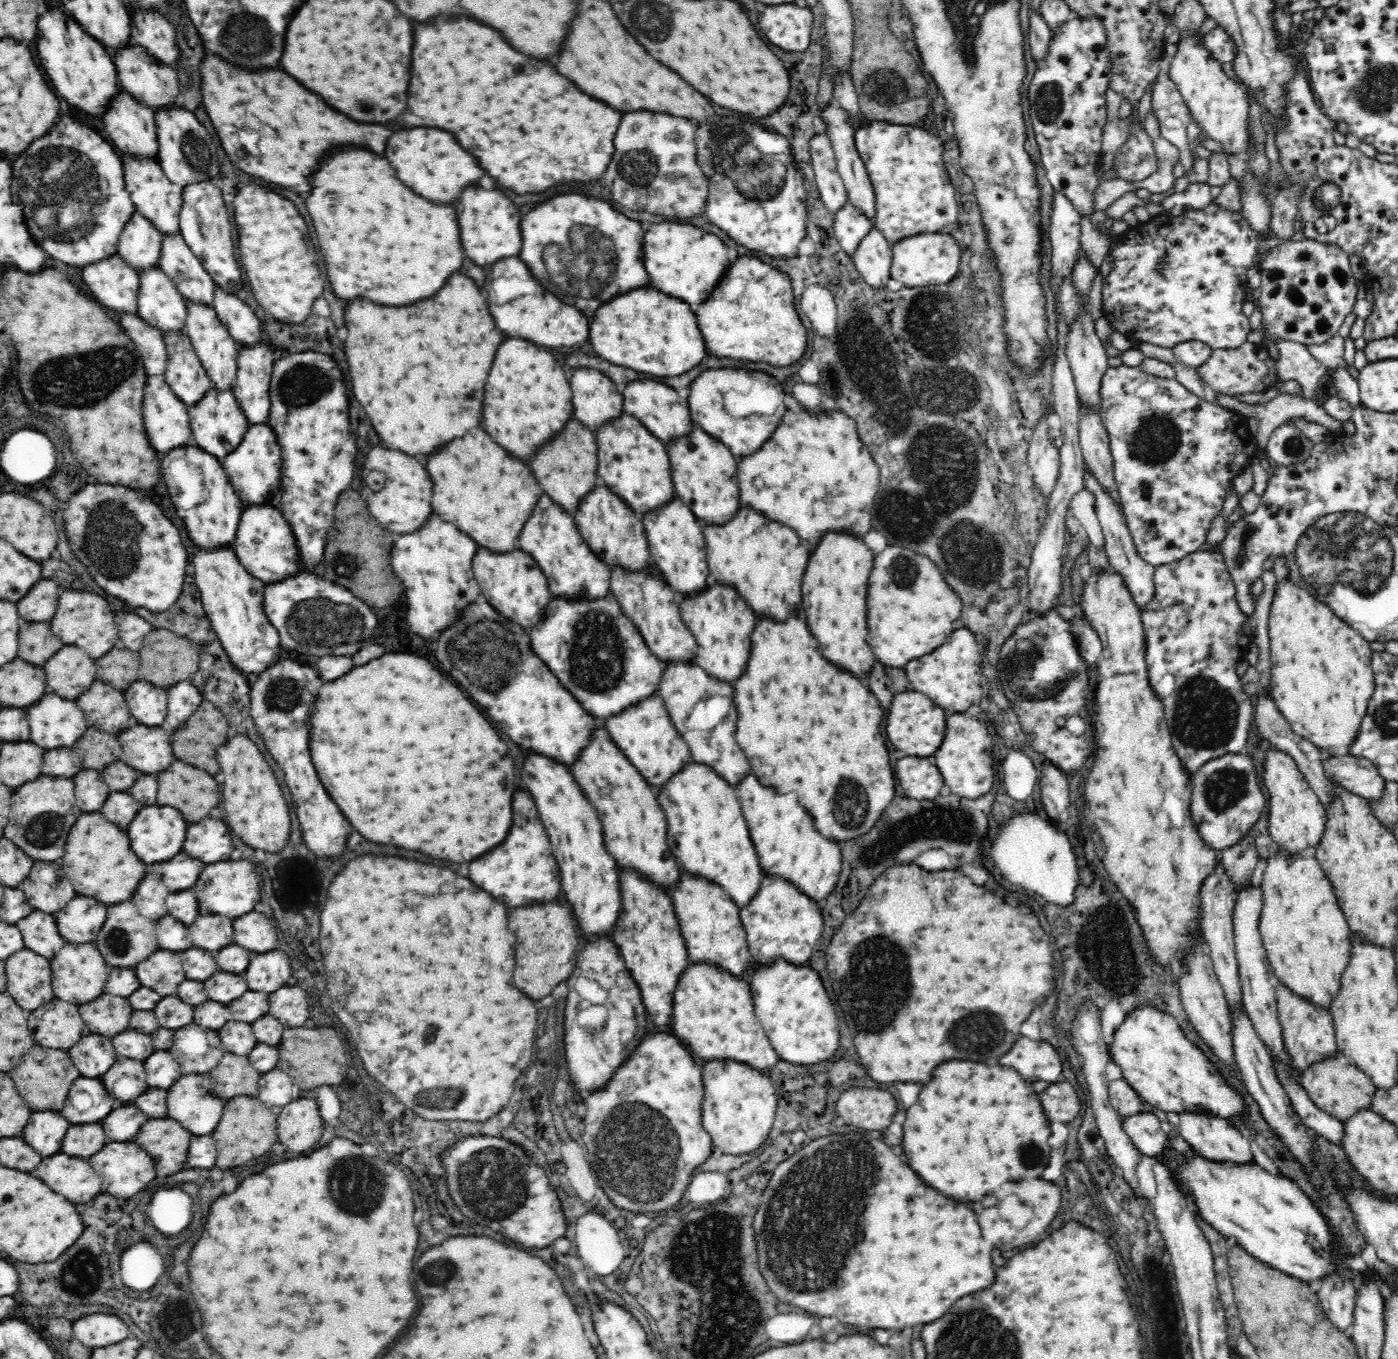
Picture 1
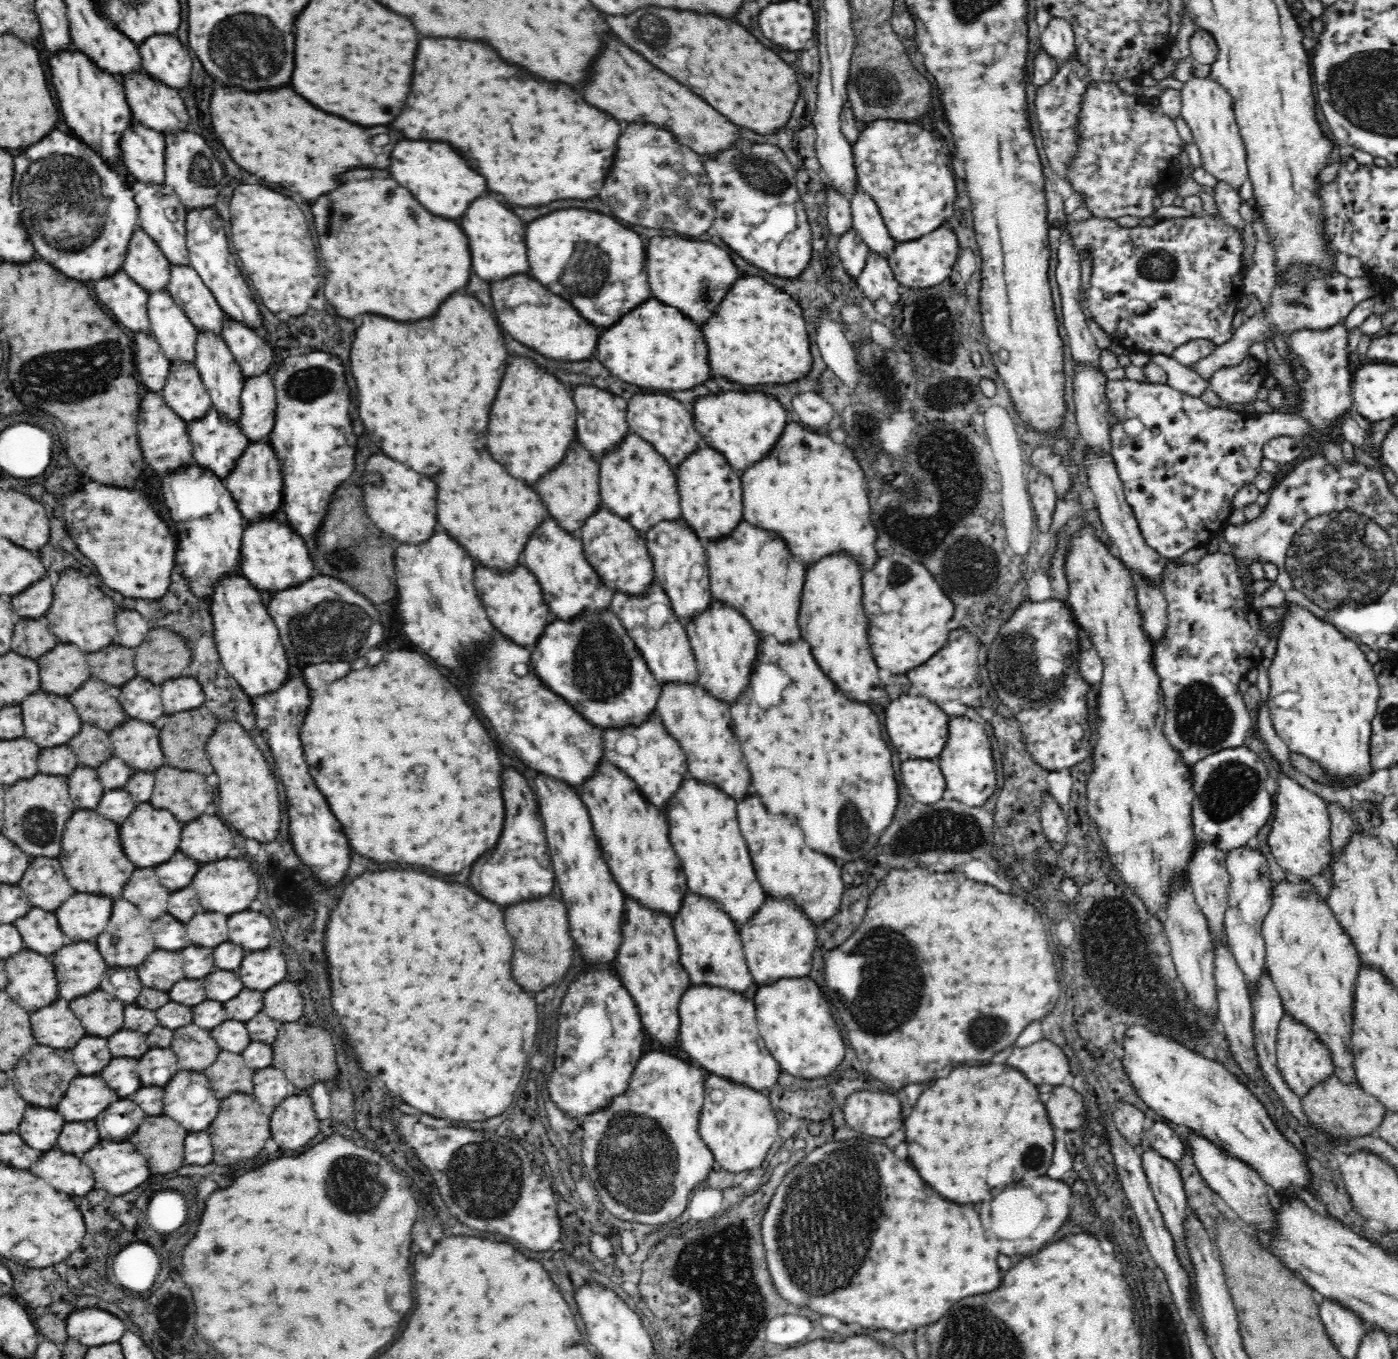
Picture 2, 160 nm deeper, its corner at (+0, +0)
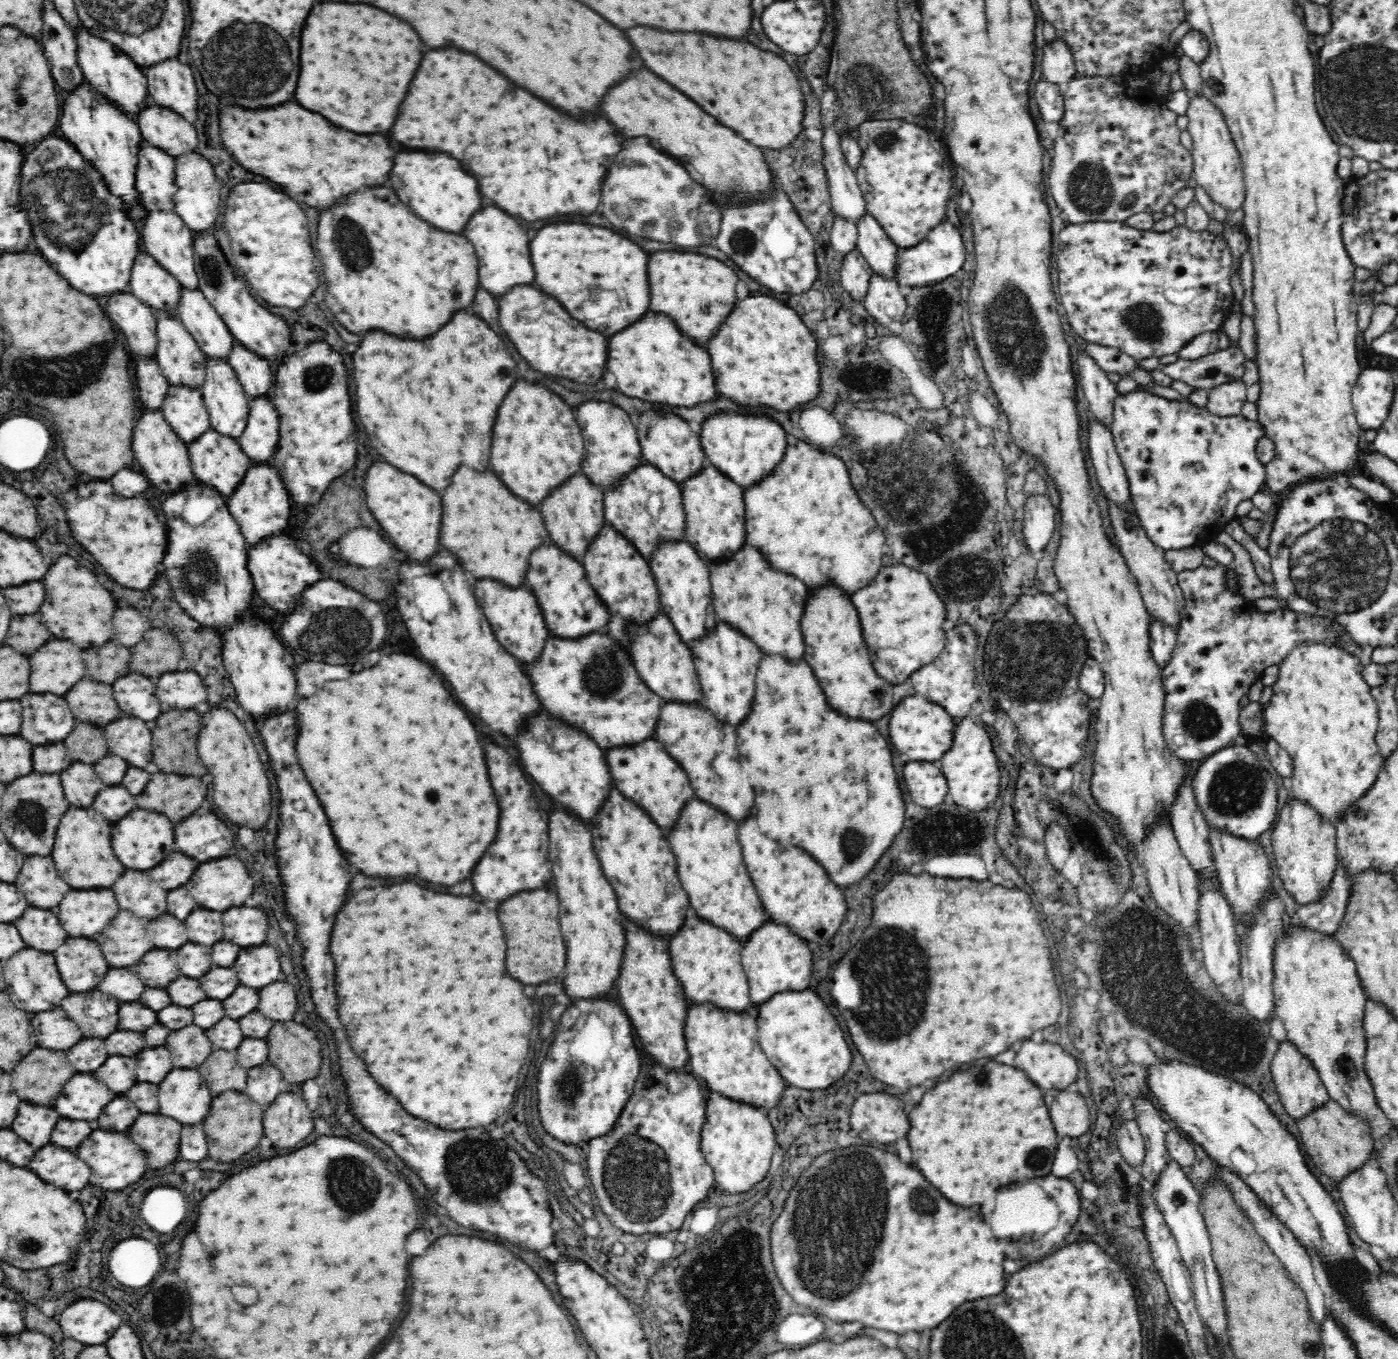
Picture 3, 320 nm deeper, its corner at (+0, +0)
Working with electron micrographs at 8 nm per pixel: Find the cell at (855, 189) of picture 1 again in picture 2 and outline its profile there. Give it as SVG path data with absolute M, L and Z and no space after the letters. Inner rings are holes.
M860 186L849 201L853 228L858 231L858 235L862 237L870 252L878 253L888 260L897 242L889 235L886 223L878 212L878 206Z

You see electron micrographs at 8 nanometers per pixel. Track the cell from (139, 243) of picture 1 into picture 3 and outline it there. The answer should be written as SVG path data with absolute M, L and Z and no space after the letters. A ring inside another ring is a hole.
M146 251L134 259L128 291L155 313L181 320L177 310L182 287L176 277L162 268Z

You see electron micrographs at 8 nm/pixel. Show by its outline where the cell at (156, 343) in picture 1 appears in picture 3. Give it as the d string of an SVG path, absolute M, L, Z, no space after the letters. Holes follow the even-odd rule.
M156 358L140 359L137 364L138 396L146 410L160 410L169 389L168 381L161 374Z

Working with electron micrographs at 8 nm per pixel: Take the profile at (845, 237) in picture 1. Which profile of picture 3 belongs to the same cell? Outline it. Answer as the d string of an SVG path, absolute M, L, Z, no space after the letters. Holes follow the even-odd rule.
M858 249L850 251L841 264L841 285L858 303L864 303L873 270Z

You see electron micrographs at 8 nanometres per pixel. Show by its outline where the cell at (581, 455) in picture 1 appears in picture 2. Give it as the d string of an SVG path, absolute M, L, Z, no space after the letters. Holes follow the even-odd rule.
M578 442L568 448L566 458L562 460L562 464L558 464L552 472L548 472L548 476L540 478L538 486L538 494L544 502L544 506L550 512L550 518L556 518L556 523L560 525L560 529L574 534L581 540L581 528L596 511L601 508L601 494L599 493L599 468L600 465L596 459L590 457L590 453L586 451Z

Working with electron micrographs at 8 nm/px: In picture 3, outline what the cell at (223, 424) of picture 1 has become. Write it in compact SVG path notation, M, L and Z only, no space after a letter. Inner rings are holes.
M212 428L194 442L187 444L187 447L196 484L216 488L216 491L224 498L228 498L235 491L235 488L242 482L245 472L252 465L250 459L242 451L239 441L222 436Z

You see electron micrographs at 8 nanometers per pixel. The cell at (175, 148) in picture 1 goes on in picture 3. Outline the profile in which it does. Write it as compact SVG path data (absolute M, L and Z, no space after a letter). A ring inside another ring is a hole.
M196 151L176 157L176 176L177 186L174 195L175 213L184 221L184 225L192 231L193 238L202 233L213 233L214 224L220 212L220 184L214 176L214 168L206 158Z

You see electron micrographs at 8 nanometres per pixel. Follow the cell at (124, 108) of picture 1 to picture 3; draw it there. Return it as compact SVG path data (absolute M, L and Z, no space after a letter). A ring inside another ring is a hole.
M146 142L141 144L138 158L135 187L141 194L141 204L150 211L174 211L174 195L177 191L176 161L168 153L164 153L160 148Z

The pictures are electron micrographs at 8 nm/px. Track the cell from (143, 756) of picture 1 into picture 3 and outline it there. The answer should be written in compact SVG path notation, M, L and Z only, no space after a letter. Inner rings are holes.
M136 717L117 718L104 725L104 736L110 752L124 758L132 766L144 768L152 760L152 733L144 721Z

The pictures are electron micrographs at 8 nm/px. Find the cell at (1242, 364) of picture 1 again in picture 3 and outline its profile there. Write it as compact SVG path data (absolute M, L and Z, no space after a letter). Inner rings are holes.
M1241 381L1222 384L1218 388L1209 390L1205 407L1214 416L1238 416L1246 402L1246 389Z

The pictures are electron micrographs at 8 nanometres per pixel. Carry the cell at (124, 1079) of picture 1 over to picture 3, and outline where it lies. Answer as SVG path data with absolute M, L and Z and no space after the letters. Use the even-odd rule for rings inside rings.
M110 1056L94 1074L112 1092L124 1092L136 1084L136 1060L128 1056Z

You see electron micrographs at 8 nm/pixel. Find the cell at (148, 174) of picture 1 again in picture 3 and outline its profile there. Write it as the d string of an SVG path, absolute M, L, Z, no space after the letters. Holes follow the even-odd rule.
M151 211L142 226L142 245L148 255L152 256L162 268L176 277L184 289L198 289L199 278L195 271L192 231L175 211Z

